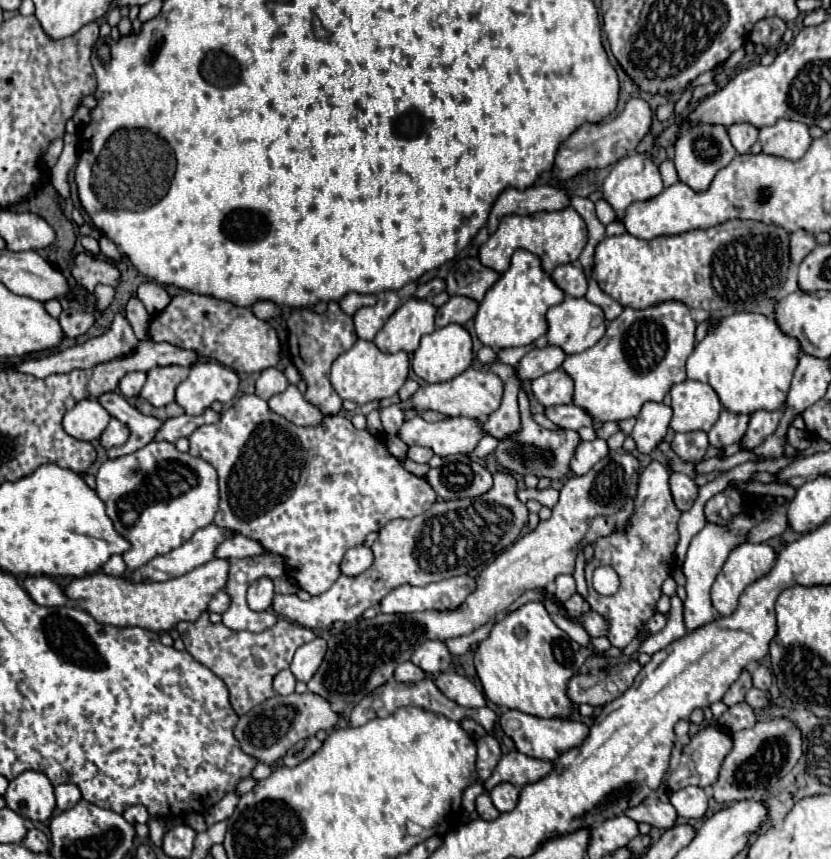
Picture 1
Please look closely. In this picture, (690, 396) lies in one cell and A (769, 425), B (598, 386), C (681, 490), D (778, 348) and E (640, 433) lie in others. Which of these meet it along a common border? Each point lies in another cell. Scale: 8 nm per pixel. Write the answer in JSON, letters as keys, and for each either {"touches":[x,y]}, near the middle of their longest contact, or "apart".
{"A":"apart","B":{"touches":[676,383]},"C":"apart","D":{"touches":[710,386]},"E":{"touches":[671,415]}}

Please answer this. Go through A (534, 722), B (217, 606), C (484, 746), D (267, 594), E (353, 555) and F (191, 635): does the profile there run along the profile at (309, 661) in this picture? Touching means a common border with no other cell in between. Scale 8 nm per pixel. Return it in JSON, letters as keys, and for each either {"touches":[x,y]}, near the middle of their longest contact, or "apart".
{"A":"apart","B":"apart","C":"apart","D":"apart","E":"apart","F":{"touches":[298,647]}}

